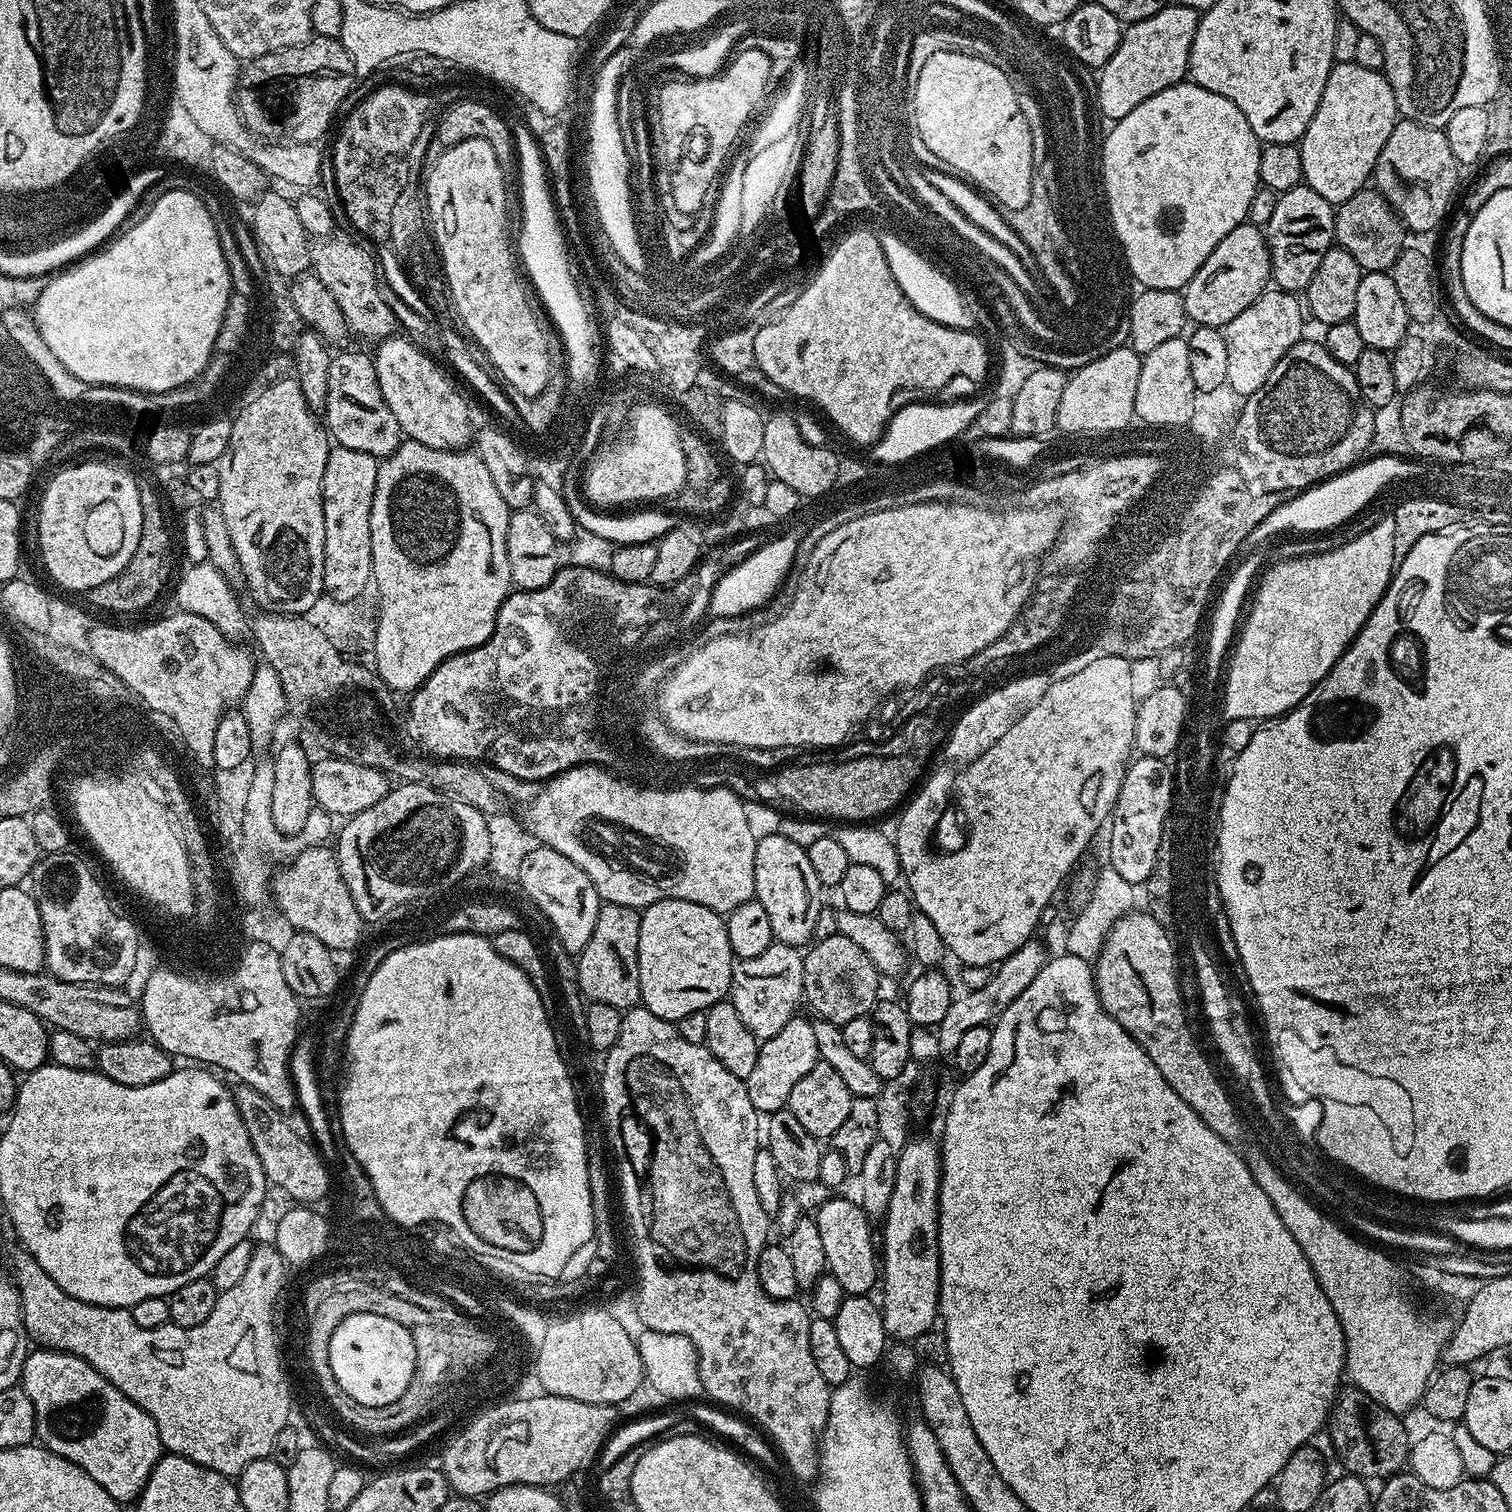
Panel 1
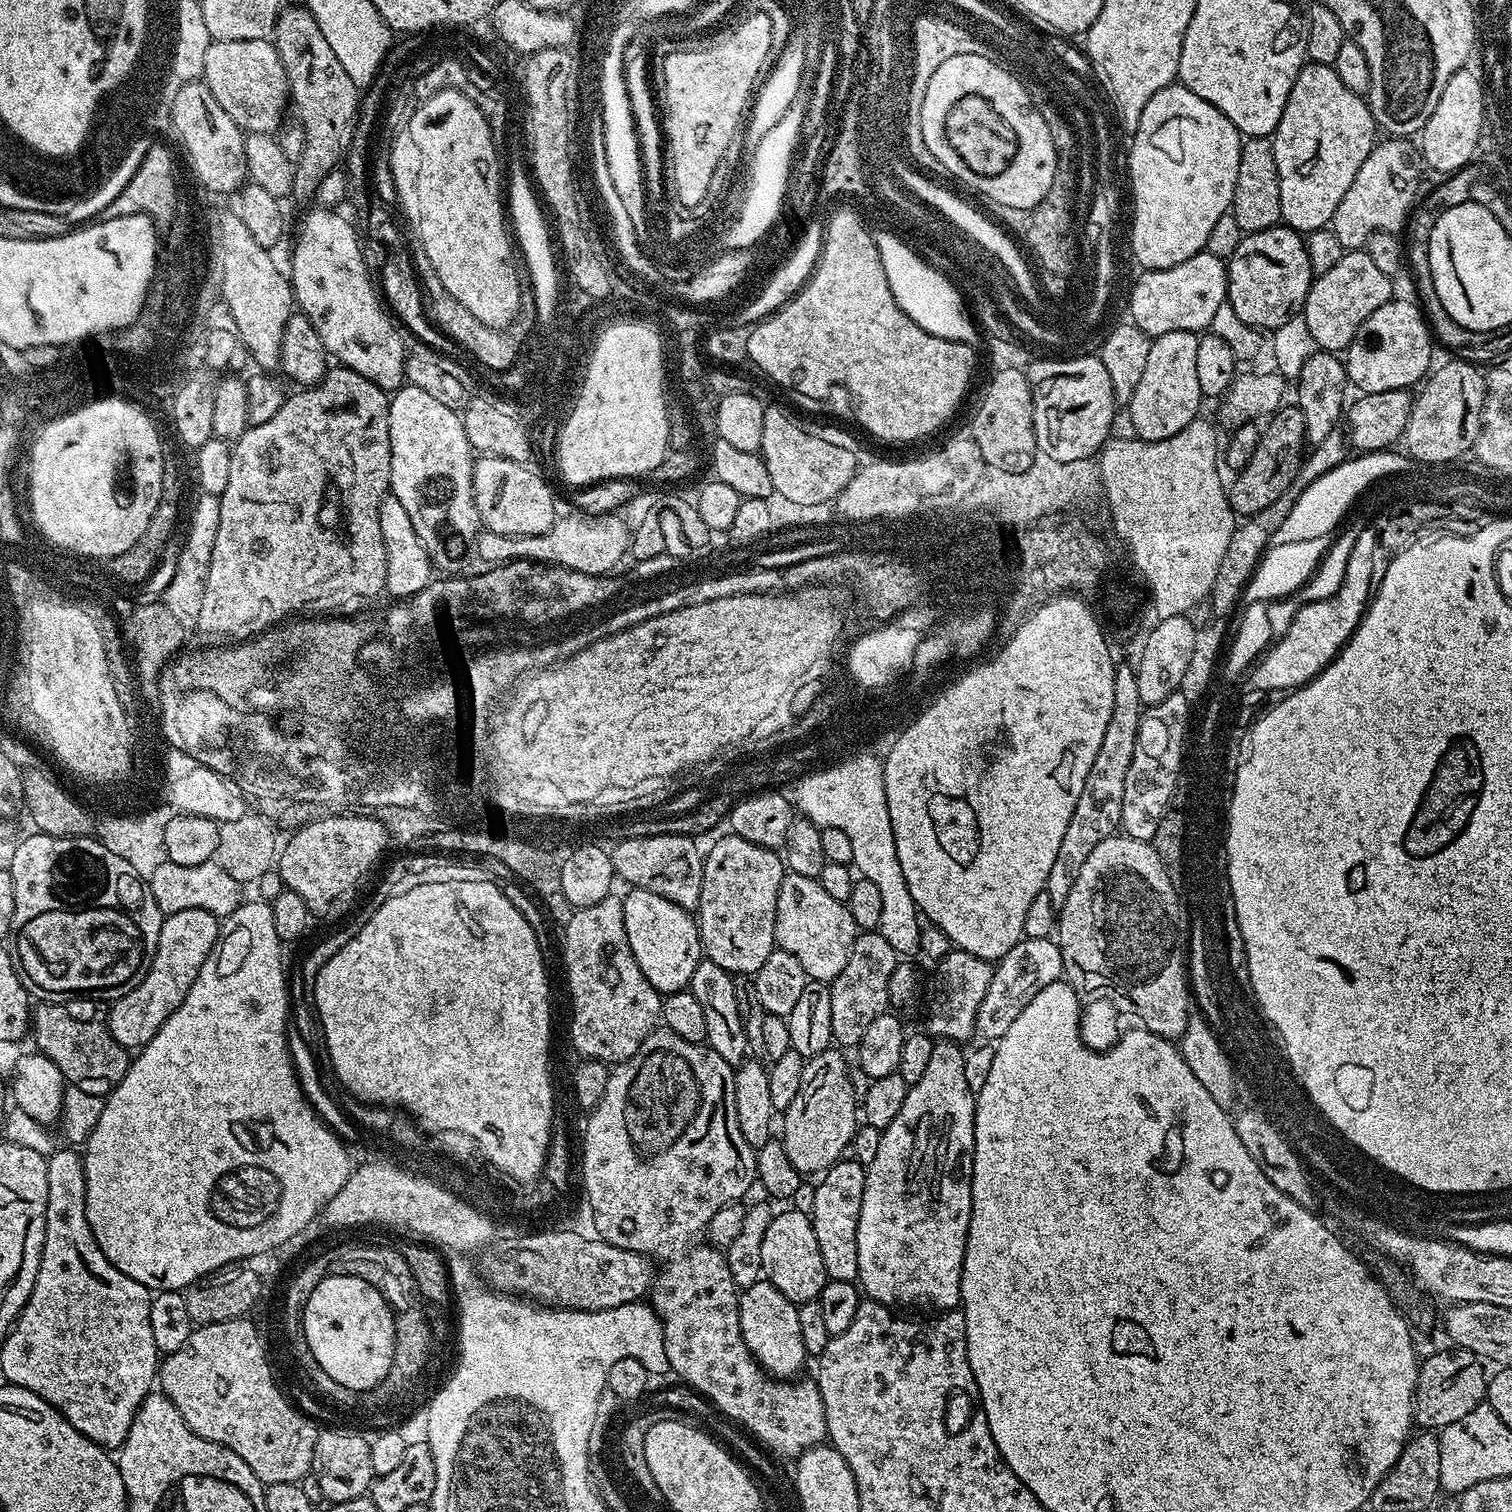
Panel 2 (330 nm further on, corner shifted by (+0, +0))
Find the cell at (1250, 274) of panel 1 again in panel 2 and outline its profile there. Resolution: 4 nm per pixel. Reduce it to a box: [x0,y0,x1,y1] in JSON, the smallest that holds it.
[1128,250,1228,338]

